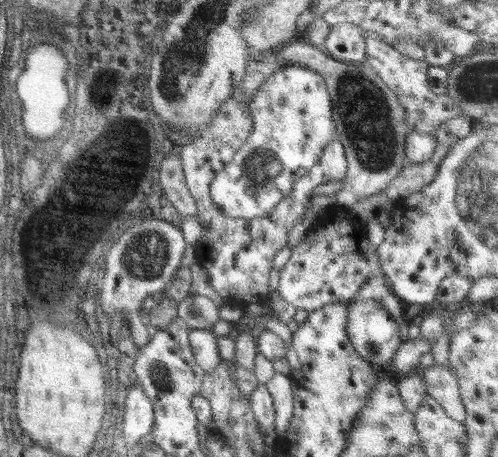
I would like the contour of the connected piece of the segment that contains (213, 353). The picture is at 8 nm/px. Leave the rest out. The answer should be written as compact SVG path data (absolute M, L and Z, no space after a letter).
M189 329L189 343L198 367L204 373L212 373L220 362L220 353L217 347L217 336L212 330Z

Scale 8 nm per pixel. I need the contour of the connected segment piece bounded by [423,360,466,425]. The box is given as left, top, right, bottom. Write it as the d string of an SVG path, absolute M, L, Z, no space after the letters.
M448 360L446 364L434 364L425 368L423 380L427 394L445 410L448 418L464 425L466 411L460 398L458 378L452 372Z

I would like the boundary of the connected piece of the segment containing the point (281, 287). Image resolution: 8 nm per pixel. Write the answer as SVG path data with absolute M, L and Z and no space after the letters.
M344 212L344 220L334 218L324 226L314 225L305 239L292 248L288 262L279 271L277 292L297 309L318 310L328 304L353 300L362 285L381 271L377 247L366 237L362 222L354 213Z

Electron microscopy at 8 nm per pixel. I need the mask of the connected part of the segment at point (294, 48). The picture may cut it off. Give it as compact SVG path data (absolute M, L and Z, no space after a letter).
M300 38L286 43L272 55L280 57L288 65L309 68L325 80L333 104L337 138L343 144L348 162L347 174L341 180L342 190L335 195L338 204L350 208L360 198L383 192L407 166L405 140L409 132L405 121L406 111L394 92L368 63L347 64L346 61L337 61L323 52L321 47L315 47Z

